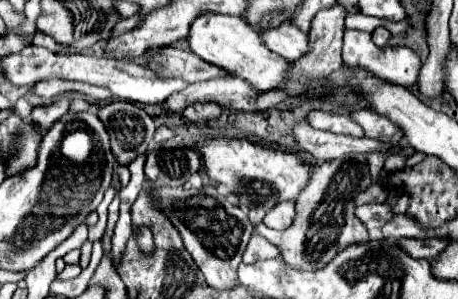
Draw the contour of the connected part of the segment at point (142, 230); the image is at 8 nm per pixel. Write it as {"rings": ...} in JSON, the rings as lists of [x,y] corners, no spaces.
{"rings":[[[139,227],[137,233],[135,233],[135,241],[137,241],[137,245],[139,245],[139,249],[143,253],[151,253],[153,251],[153,235],[151,235],[149,227]]]}

